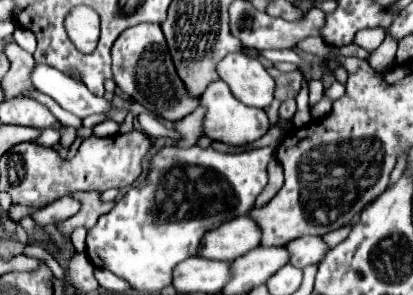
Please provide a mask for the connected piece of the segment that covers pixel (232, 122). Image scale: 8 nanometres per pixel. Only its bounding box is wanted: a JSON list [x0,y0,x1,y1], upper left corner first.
[200,80,270,146]

